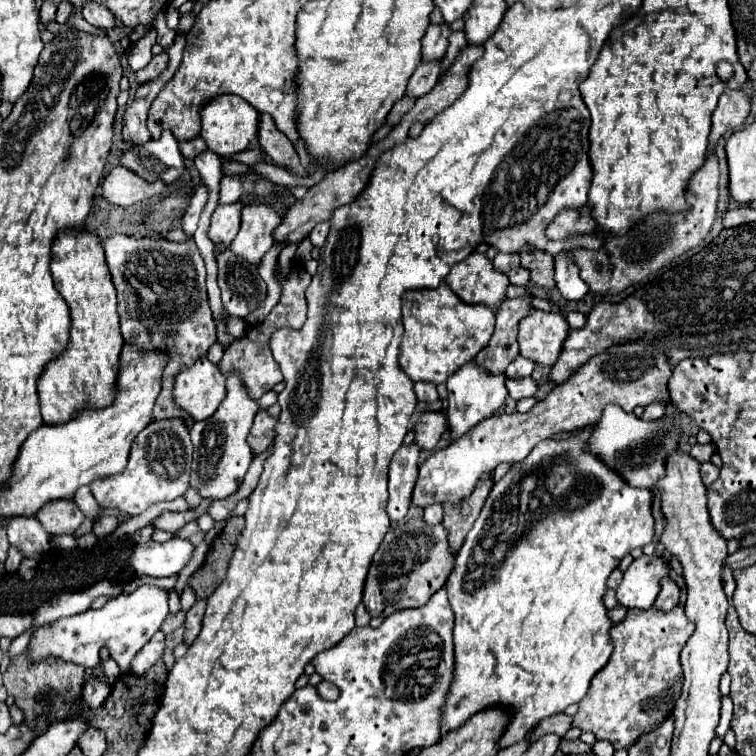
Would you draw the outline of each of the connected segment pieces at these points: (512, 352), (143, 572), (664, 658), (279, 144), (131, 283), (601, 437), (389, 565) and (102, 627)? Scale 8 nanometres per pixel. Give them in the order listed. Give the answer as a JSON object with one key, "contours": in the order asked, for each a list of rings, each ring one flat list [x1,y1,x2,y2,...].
{"contours":[[[528,294,514,300,504,300,500,308,496,308,494,334,488,346,482,352,478,352,478,356,474,358,480,366,498,374,498,372,504,372,506,366,518,356,518,342,516,342,518,324,534,308,532,300,534,296]],[[172,538,164,544,138,544,132,554,132,568,138,576,172,576,178,574,194,554,194,544,186,538]],[[682,606,666,614,656,608,630,610,628,616,610,630,614,652,610,662,590,682,588,694,578,702,572,726,582,732,592,732,598,740,612,742,616,750,632,746,642,732,658,726,680,696,680,650,692,632,694,624,686,620]],[[260,112,258,122,258,142,262,150,270,156,270,160,278,166,290,168,296,176,308,176,308,172,302,168,298,154,294,152,294,146,288,142,288,138,278,130,274,124,274,118,266,112]],[[124,234,110,236,104,244,106,264,112,274,112,282,118,290,118,312,122,336,130,344,138,344,144,350,160,348,164,336,170,334,168,354,170,362,164,368,164,384,154,406,154,420,182,418,188,426,194,424,186,418,186,412,178,408,172,400,174,376,194,364,198,358,206,356,208,348,216,342,216,326,212,310,206,298,206,268,200,250,194,240,176,244,162,238,132,238]],[[610,404,604,408,602,420,590,438,590,452,598,454,610,468,614,468,630,486,652,488,664,476,664,462,668,452,678,446,680,434,668,418,662,422,646,422,622,408]],[[410,518,406,524,390,530,376,550,366,576,362,604,370,616,384,618,404,608,420,608,446,584,452,566,454,556,448,550,444,526,438,524,430,528,422,518]],[[140,586,130,594,110,598,100,610,86,610,68,618,42,624,34,630,26,656,32,664,38,664,50,656,62,658,72,664,80,664,88,670,100,664,100,650,108,648,110,656,118,662,121,674,130,672,132,658,142,650,146,642,160,630,160,624,168,616,168,592,156,586]]]}

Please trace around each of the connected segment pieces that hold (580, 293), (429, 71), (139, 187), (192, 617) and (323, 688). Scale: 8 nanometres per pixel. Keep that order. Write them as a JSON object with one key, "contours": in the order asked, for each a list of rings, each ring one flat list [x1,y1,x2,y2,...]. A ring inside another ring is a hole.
{"contours":[[[556,258,556,288,562,292,566,300,582,300,588,294,586,282,580,278,578,268,568,258]],[[432,62,420,64,414,70,414,74,412,74,410,82,408,82,406,96,412,98,412,100,424,96,426,92,430,92,434,88,434,84,438,82,438,76,440,76,440,64,438,62,436,64,432,64]],[[114,166,100,184,100,196,116,206,130,206,140,200,148,200,164,190,164,182,146,182,134,172]],[[196,600,196,604,186,612,186,632,184,632,184,644,192,646,196,636,200,634,200,626,202,626,202,616,204,616,204,608,206,608,206,600]],[[322,680,322,682,316,686,316,690,318,690,318,694,320,694,324,700,336,700,336,698,340,696,338,686,336,686,336,684,330,684,330,682,326,682,326,680]]]}

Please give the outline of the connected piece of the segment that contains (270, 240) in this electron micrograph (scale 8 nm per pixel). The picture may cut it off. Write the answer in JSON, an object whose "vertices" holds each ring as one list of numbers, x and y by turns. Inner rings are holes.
{"vertices":[[248,202,242,210,242,226,236,234,230,250,250,264,260,264,262,256,274,246,274,230,280,224,280,216,272,206,262,202]]}

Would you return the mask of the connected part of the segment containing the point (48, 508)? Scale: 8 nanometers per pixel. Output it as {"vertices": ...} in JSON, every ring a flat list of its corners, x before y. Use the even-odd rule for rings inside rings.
{"vertices":[[52,500,38,510,36,520,44,526,48,534,58,536,58,534,74,534,76,528,82,524,84,514,74,500]]}

